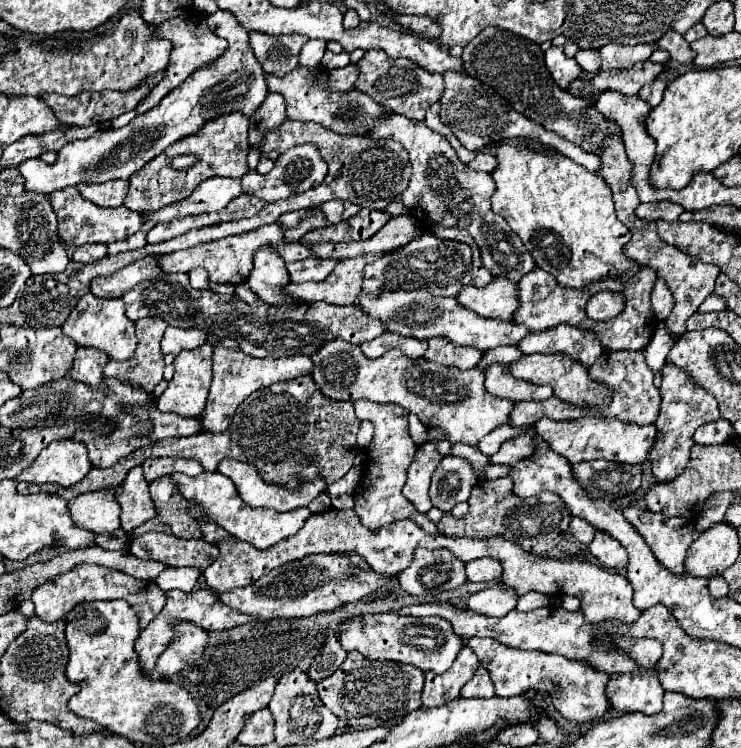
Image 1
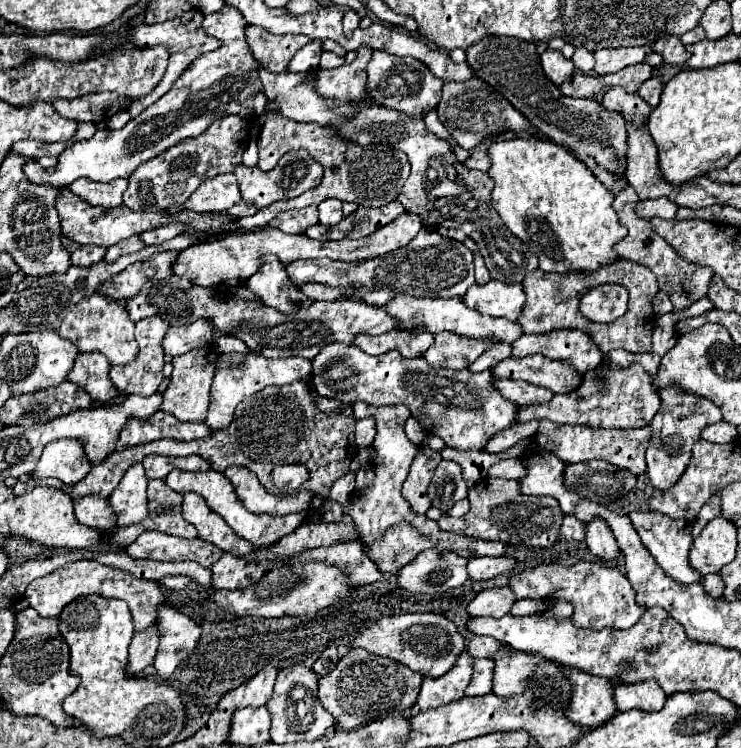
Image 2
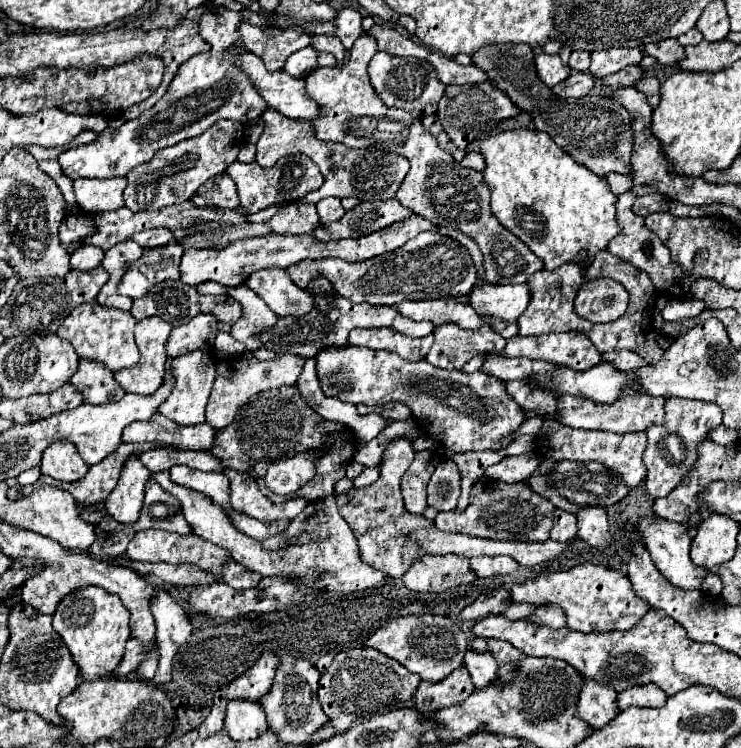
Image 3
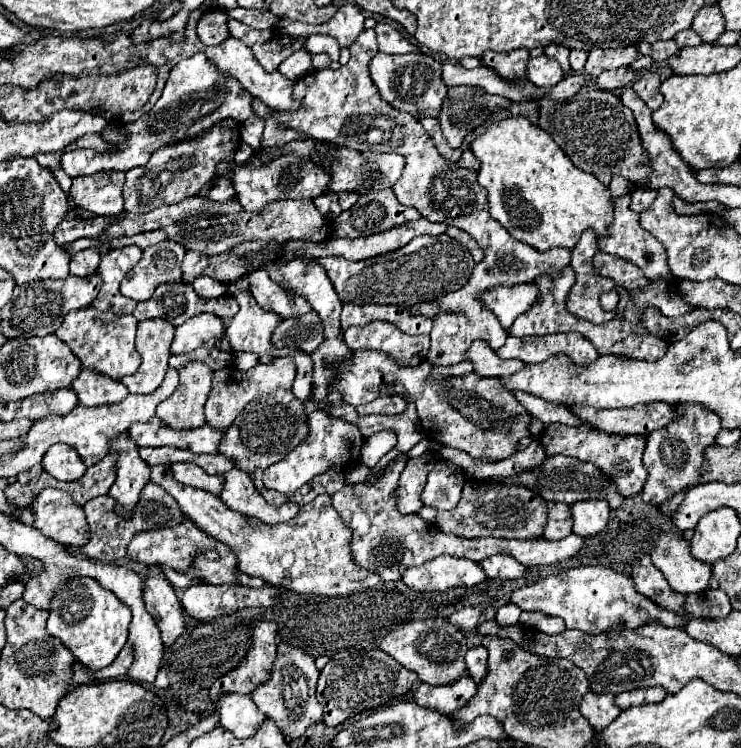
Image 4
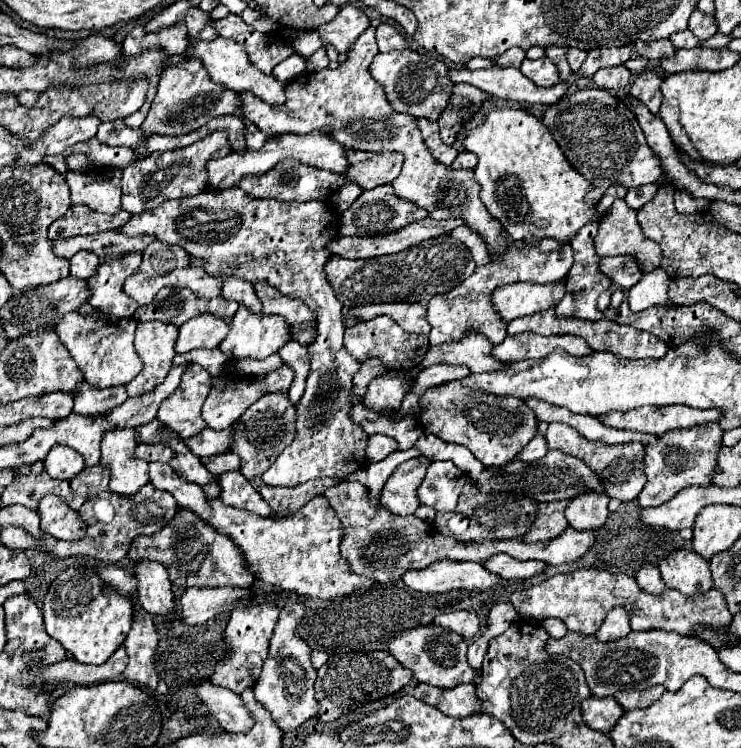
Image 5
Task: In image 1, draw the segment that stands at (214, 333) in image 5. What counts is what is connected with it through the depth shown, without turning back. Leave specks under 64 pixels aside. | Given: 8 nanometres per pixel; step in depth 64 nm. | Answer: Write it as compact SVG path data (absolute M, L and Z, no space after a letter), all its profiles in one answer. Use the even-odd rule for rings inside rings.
M166 328L162 338L162 354L180 354L182 350L198 348L206 342L206 332L202 330L178 330L178 328Z

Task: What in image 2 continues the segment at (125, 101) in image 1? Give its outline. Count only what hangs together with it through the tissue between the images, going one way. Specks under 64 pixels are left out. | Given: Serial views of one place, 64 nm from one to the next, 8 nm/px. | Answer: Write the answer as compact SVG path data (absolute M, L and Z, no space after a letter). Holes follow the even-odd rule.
M84 94L74 100L66 98L56 98L52 100L52 106L62 118L76 120L76 122L106 122L110 120L116 112L130 108L132 100L120 94Z

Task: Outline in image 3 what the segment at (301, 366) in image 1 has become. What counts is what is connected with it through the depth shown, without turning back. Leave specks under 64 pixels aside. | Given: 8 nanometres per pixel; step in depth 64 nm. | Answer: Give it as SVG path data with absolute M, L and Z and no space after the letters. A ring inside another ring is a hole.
M284 354L284 356L276 356L272 360L256 360L256 358L242 358L242 356L230 356L230 358L222 358L216 364L216 377L212 386L212 394L210 394L210 402L206 406L206 422L214 428L214 430L222 430L226 428L240 406L244 406L250 396L270 390L270 388L280 388L280 386L292 386L296 384L300 372L304 366L304 358L298 358L294 354Z

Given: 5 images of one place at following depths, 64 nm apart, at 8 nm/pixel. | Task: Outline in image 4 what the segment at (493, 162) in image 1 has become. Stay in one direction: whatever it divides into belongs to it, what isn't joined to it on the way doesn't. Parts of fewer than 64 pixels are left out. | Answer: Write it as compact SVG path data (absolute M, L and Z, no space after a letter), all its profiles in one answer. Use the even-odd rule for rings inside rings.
M466 150L466 152L462 154L462 158L458 160L458 166L470 168L470 170L478 170L478 168L480 168L480 162L478 162L478 158L474 156L472 150Z

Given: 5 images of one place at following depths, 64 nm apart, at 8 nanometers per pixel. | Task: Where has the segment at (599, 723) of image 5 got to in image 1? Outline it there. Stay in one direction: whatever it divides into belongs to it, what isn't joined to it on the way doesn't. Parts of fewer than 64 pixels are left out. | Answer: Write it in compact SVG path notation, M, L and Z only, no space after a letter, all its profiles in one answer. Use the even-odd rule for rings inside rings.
M470 638L468 646L476 652L482 666L490 672L490 678L496 686L496 696L520 696L526 692L526 688L542 690L552 696L554 708L572 722L598 722L608 710L608 698L606 698L606 682L608 674L598 672L596 668L588 666L580 660L570 660L558 654L546 654L536 650L518 650L504 646L500 642L494 642L492 638ZM556 684L556 690L554 690Z

